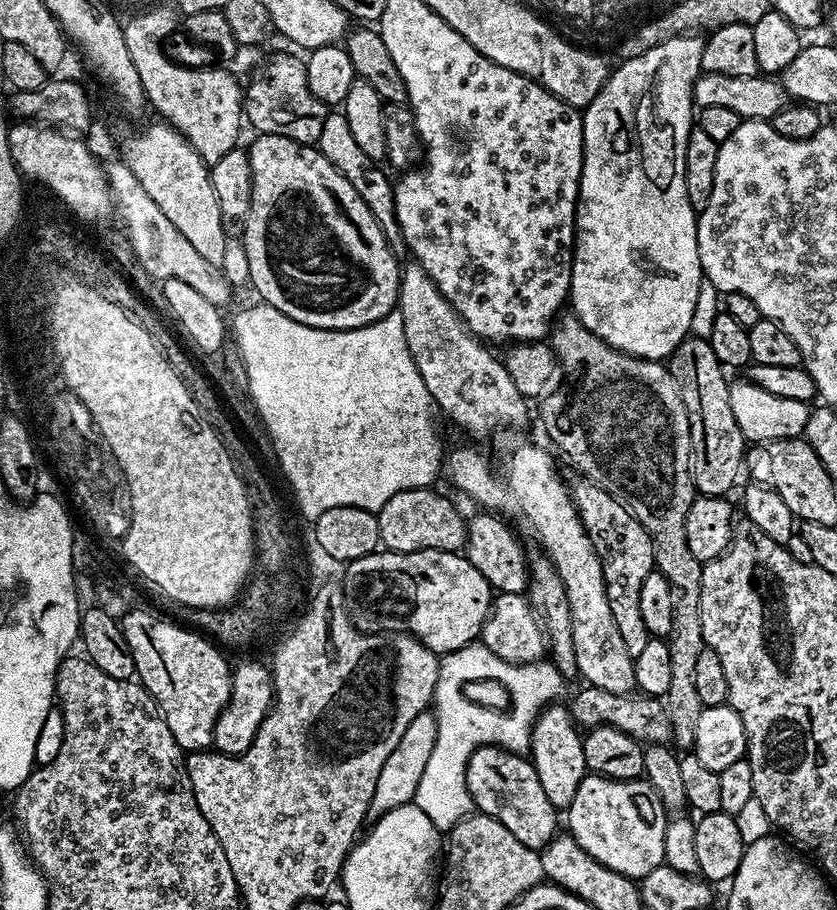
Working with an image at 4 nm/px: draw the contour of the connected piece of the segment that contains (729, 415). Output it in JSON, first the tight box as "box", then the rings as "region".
{"box":[670,335,746,497],"region":[[[689,335],[672,351],[670,371],[673,378],[676,379],[676,385],[680,387],[682,402],[686,406],[686,414],[690,418],[692,485],[696,487],[697,493],[701,496],[727,497],[728,491],[735,486],[740,472],[742,476],[742,465],[746,460],[746,441],[742,430],[738,430],[738,422],[734,422],[734,413],[730,411],[729,377],[724,377],[725,369],[714,358],[714,350],[710,350],[707,339],[694,335]]]}

